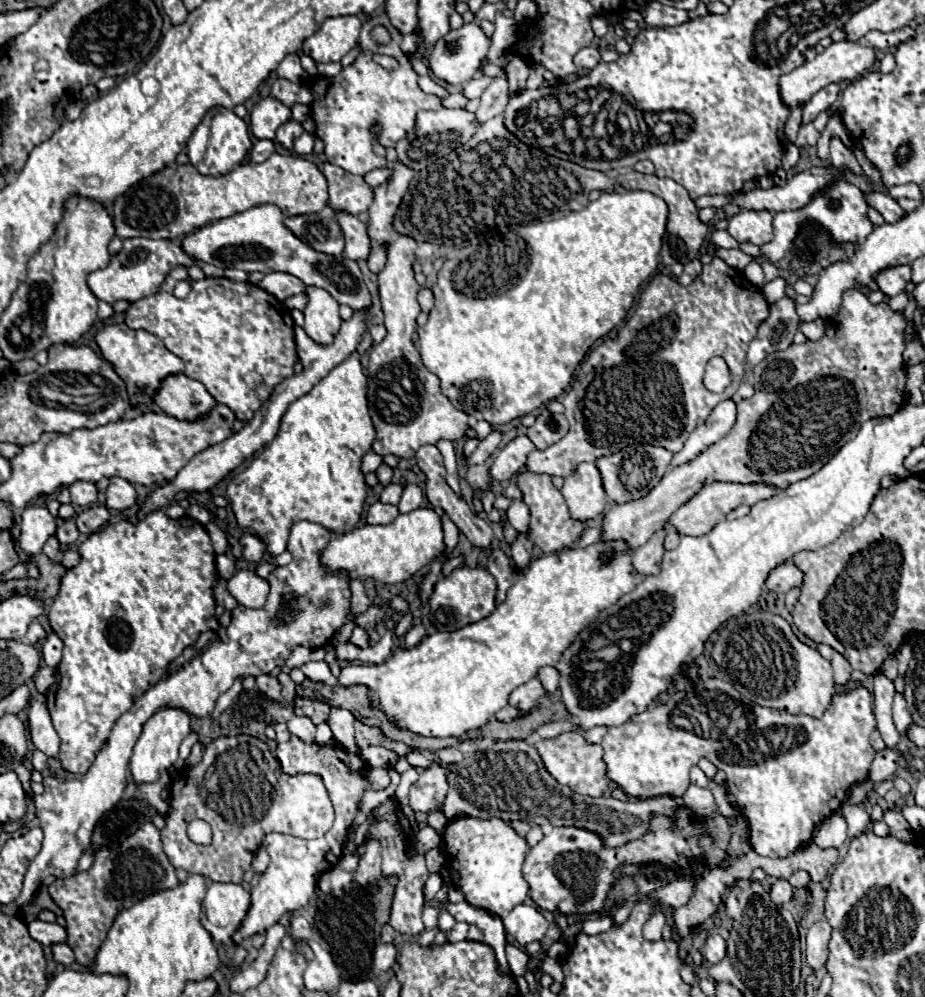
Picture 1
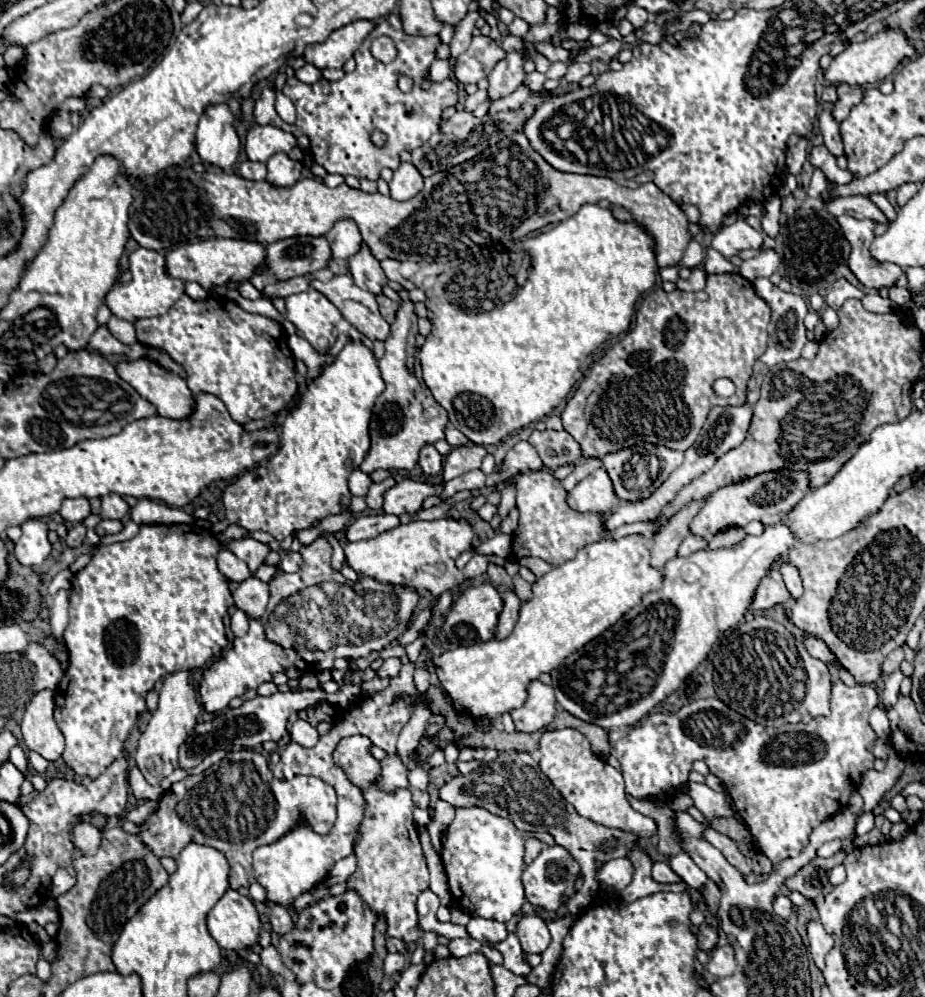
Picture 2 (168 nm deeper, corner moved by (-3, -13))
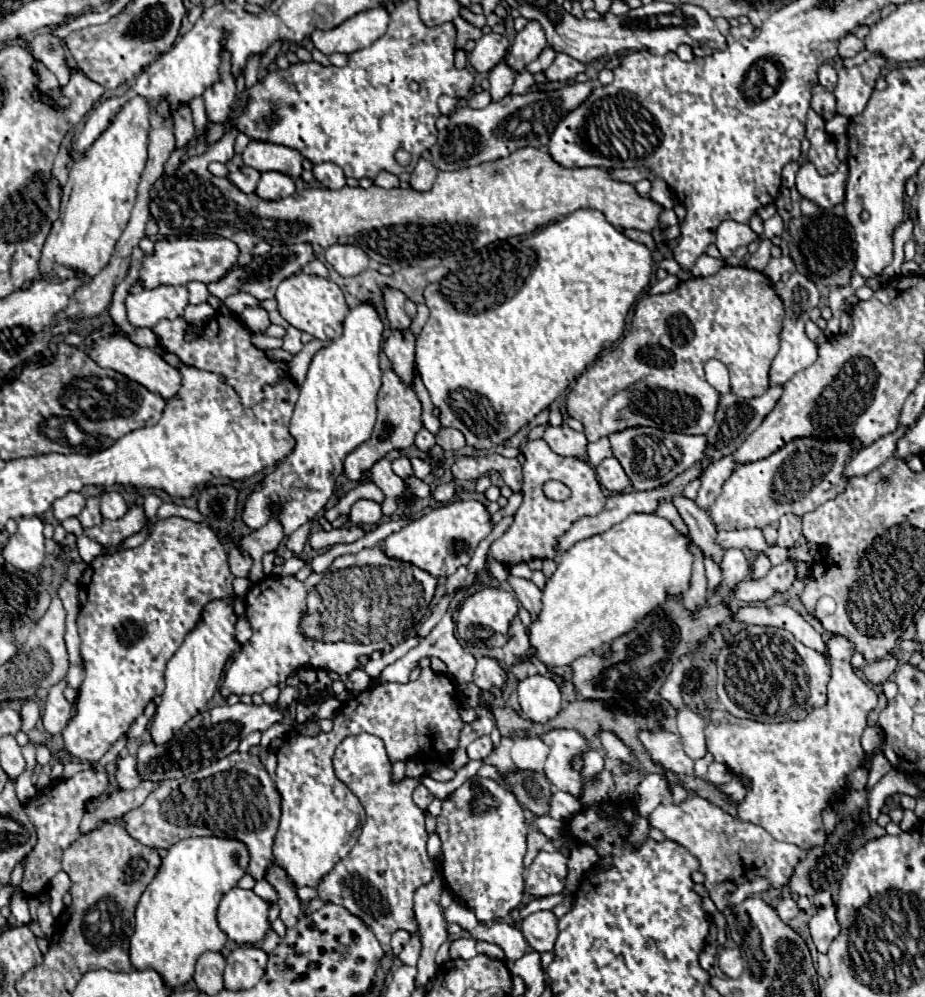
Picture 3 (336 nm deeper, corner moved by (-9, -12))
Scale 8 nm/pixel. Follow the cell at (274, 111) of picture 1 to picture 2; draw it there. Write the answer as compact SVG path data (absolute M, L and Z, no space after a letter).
M254 125L246 135L246 155L252 161L268 161L278 151L290 151L296 145L296 137L274 125Z

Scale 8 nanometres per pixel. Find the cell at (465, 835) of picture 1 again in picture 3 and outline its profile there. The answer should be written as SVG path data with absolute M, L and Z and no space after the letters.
M472 776L442 802L442 814L436 818L436 834L442 840L442 876L444 884L454 892L480 922L494 922L512 912L524 892L524 854L526 854L526 818L516 796L500 782Z

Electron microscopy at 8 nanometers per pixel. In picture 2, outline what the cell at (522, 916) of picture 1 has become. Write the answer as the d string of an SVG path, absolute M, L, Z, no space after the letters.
M538 915L520 917L516 937L520 939L524 953L544 953L544 949L550 945L550 931Z

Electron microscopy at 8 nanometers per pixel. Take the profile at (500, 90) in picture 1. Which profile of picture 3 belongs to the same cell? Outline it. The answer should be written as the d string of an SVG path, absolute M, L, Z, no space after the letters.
M528 20L528 24L516 34L514 44L506 56L506 64L516 72L522 72L524 66L538 58L538 54L546 48L546 34L536 20Z

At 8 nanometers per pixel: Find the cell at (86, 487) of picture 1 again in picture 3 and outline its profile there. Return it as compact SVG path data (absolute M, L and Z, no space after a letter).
M68 492L66 496L58 498L54 504L52 504L52 510L54 510L54 516L56 520L66 520L70 516L78 516L82 512L86 504L86 498L80 494L80 492Z

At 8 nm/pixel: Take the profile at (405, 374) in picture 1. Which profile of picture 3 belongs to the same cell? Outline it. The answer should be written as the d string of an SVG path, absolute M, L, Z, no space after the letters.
M386 370L382 374L382 388L378 390L378 420L372 432L372 438L366 440L366 444L360 444L354 452L350 452L350 456L346 456L344 460L344 474L350 482L356 482L360 478L360 474L364 470L370 470L374 466L374 462L378 462L382 456L386 456L390 452L390 448L394 450L402 450L414 444L414 436L416 432L422 428L422 420L420 420L420 400L416 398L416 392L402 384L402 380L394 374L394 370Z

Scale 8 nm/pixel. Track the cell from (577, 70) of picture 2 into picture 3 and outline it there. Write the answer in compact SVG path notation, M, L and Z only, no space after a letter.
M556 54L554 62L550 64L548 70L544 70L544 76L550 82L566 82L566 80L574 80L578 72L584 72L586 66L578 64L578 60L570 60L570 56L566 54Z

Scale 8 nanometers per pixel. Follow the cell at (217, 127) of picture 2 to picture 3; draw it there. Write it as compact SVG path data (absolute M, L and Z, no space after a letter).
M222 50L220 54L220 78L216 84L206 88L204 102L206 102L206 114L210 122L226 122L230 104L236 98L236 78L230 68L230 52Z

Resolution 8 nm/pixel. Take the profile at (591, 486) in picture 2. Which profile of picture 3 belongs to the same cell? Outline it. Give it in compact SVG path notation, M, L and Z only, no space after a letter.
M614 456L604 458L596 466L596 476L598 476L598 482L610 492L624 492L630 486L630 480L628 480L624 468L620 466L620 462Z

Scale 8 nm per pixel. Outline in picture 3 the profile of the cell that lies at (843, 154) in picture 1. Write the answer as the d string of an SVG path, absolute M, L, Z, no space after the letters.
M812 84L812 98L810 98L810 106L824 118L824 120L832 120L834 118L834 110L836 110L836 100L834 94L826 88L822 88L822 84Z

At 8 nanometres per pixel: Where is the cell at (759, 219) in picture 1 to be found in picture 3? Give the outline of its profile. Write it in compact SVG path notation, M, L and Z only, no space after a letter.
M724 220L716 230L716 246L724 260L732 256L740 246L748 246L754 240L758 240L758 234L754 234L748 224L734 220Z

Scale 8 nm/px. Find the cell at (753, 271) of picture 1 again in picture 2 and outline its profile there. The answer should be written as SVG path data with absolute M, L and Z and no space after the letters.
M758 277L756 281L752 281L752 285L754 285L758 297L762 297L762 299L772 307L772 321L770 321L770 325L768 325L768 335L770 335L770 339L768 339L768 351L756 361L754 373L752 373L750 381L748 381L746 401L748 401L750 405L754 405L754 403L758 401L760 383L762 383L764 373L766 373L772 365L776 365L776 363L780 363L780 361L794 361L794 359L798 359L800 353L802 353L802 347L804 347L806 341L808 341L808 339L806 339L806 327L804 327L804 317L806 317L806 313L808 313L806 301L804 301L800 295L780 291L780 289L778 289L776 285L772 285L766 277Z

